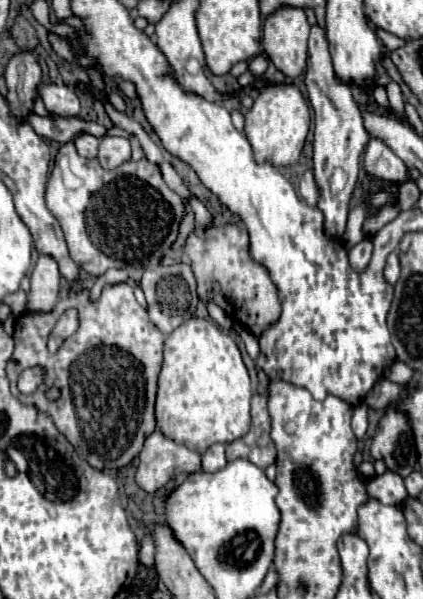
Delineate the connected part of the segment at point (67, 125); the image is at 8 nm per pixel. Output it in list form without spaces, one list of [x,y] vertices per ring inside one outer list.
[[[29,113],[27,121],[35,129],[35,133],[39,133],[39,137],[59,141],[59,143],[67,143],[73,137],[77,137],[79,133],[91,133],[95,137],[103,137],[107,131],[99,123],[87,123],[77,117],[59,117],[53,113],[47,117],[39,117],[37,113]]]

